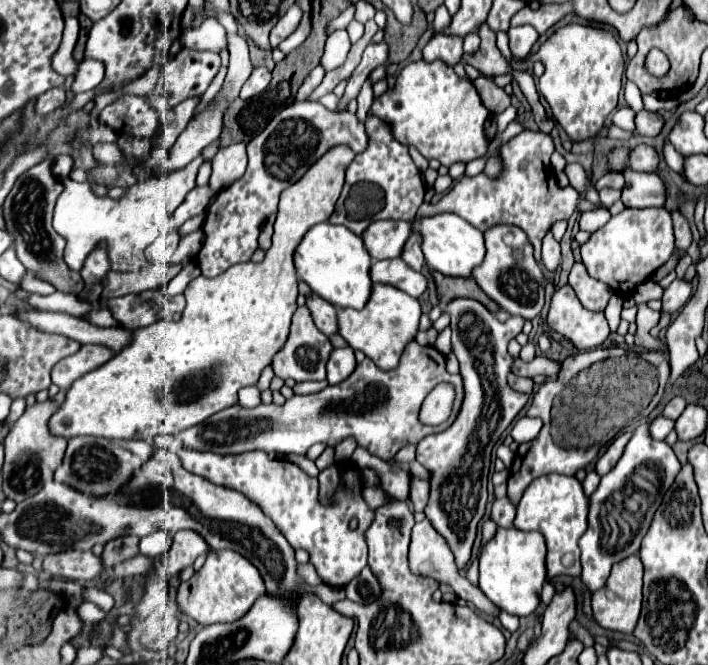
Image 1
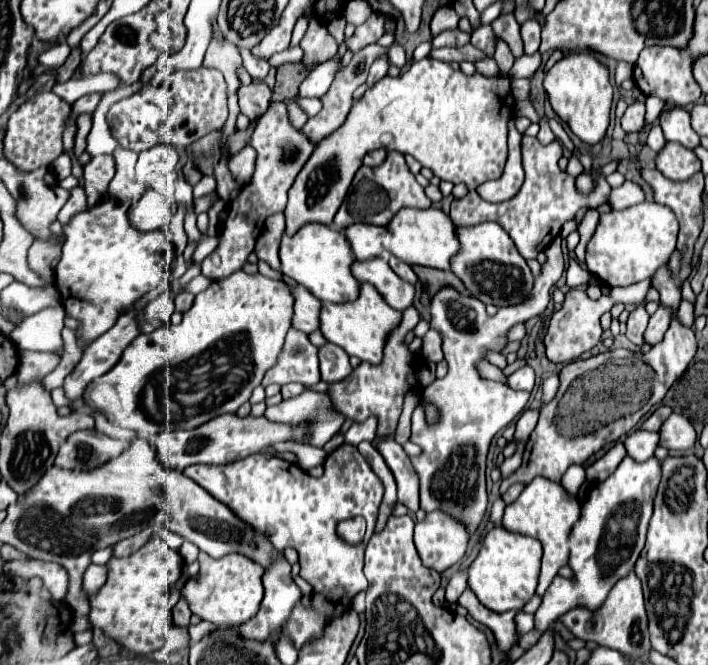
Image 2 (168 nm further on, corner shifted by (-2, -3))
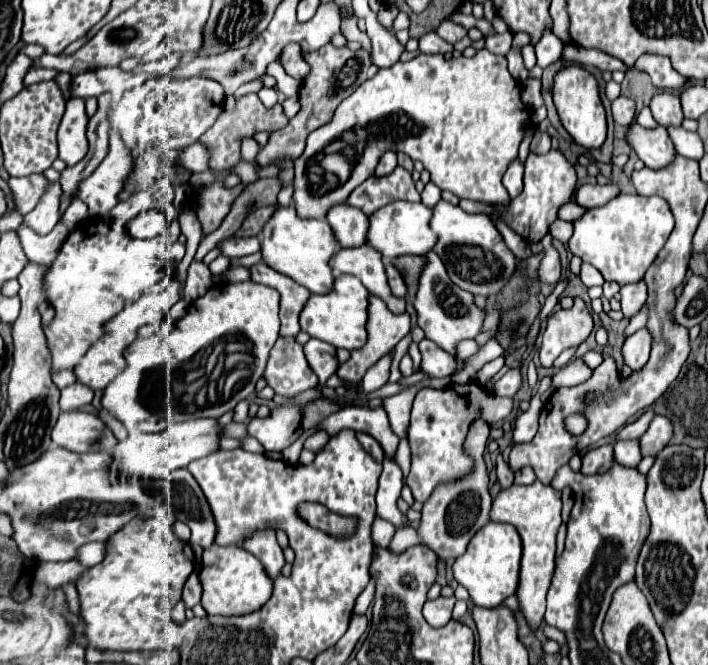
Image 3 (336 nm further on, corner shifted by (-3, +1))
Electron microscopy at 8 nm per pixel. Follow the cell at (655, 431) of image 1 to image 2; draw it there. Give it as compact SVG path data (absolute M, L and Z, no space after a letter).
M635 430L633 434L627 436L625 440L625 448L627 454L631 458L635 458L637 462L649 460L655 452L655 448L659 446L659 434L657 432L645 432L645 430Z

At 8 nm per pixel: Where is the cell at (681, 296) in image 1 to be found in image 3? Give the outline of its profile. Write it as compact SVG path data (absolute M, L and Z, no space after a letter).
M646 328L638 330L636 334L628 336L622 344L622 358L624 358L624 364L630 368L630 370L642 370L644 364L648 362L648 354L650 354L650 334Z

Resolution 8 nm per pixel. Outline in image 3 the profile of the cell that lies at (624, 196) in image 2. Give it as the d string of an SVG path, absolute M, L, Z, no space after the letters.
M582 184L574 190L574 202L582 208L594 208L602 206L610 198L618 196L618 186L600 186L600 184Z

